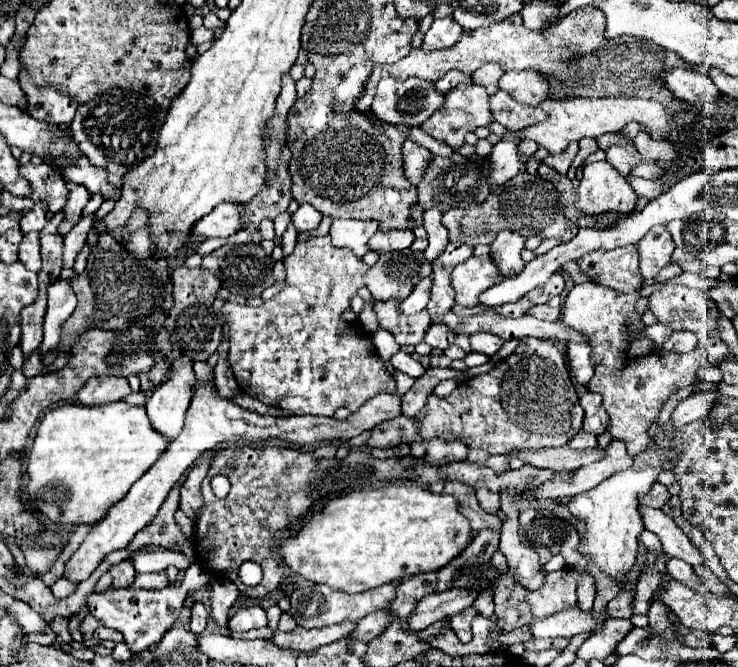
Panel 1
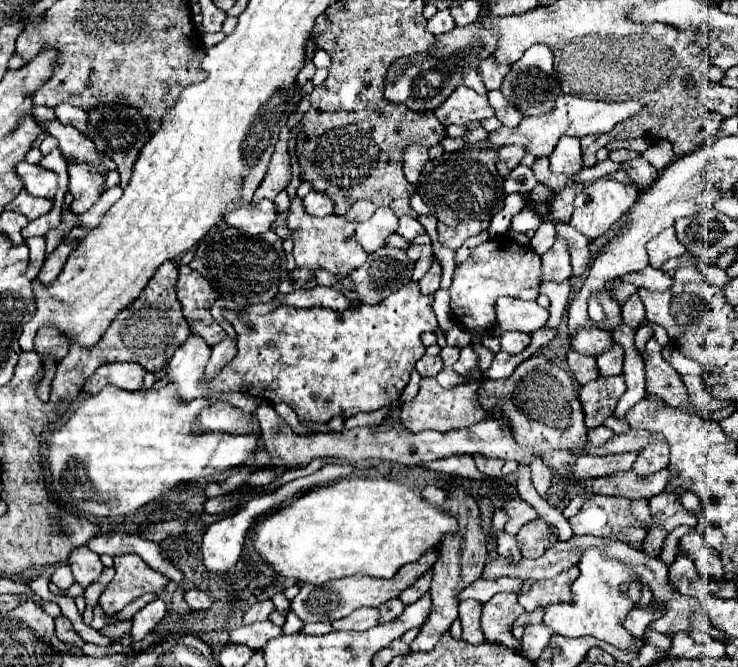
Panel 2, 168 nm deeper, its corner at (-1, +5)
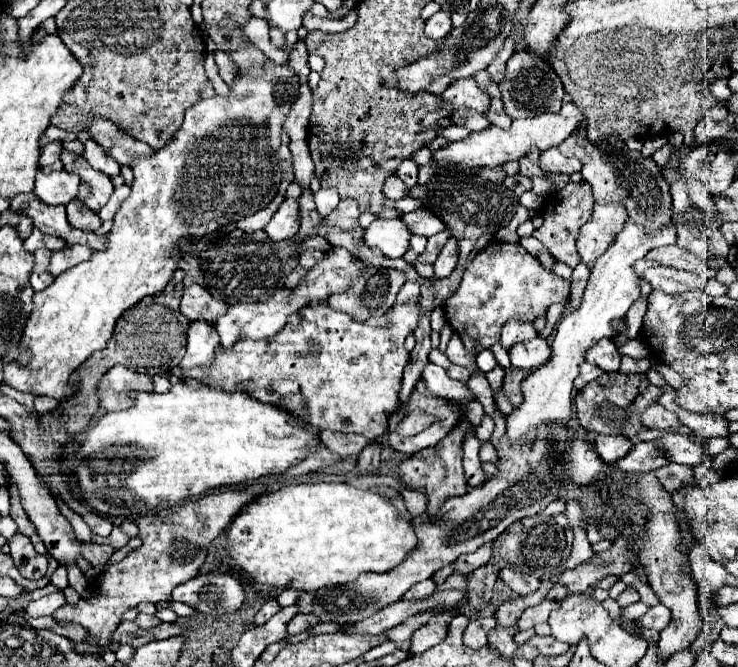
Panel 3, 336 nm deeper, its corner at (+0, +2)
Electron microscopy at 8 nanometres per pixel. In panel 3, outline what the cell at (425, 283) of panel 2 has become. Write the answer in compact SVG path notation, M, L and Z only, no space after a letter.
M451 237L451 239L447 241L447 245L443 247L443 251L439 253L437 261L433 263L433 269L435 269L433 279L443 279L443 277L447 277L447 275L455 269L455 265L457 265L457 241Z

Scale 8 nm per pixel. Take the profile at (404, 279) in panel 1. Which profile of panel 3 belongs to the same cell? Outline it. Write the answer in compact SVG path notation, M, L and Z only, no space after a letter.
M365 267L365 273L359 275L351 287L343 293L333 293L329 297L329 307L335 311L345 311L357 321L367 317L383 315L393 303L407 281L403 271L385 269L385 267Z

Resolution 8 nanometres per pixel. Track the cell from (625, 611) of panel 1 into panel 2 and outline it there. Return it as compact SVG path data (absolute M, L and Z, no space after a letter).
M666 488L664 492L660 492L658 496L650 498L650 510L652 510L652 516L656 518L658 526L654 530L650 530L648 538L646 538L646 554L648 556L656 556L664 544L664 538L680 524L688 524L688 526L696 526L698 524L698 518L688 514L684 510L684 506L680 504L678 500L678 494L676 490L670 490Z

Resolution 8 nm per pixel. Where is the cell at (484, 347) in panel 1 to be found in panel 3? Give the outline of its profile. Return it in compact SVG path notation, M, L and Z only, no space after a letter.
M541 337L529 339L527 343L517 343L509 349L511 367L527 369L527 371L541 367L549 359L549 355L551 355L551 347Z

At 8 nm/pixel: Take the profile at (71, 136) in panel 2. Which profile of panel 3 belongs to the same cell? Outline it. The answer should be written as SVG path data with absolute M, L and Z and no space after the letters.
M83 141L83 157L99 171L107 173L109 177L117 175L119 173L119 163L109 157L107 153L103 153L103 149L99 149L99 145L95 145L95 141Z

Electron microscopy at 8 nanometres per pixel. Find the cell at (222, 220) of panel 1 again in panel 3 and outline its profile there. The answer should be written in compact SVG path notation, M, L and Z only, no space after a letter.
M287 199L279 205L277 213L271 217L271 221L265 225L265 233L273 239L273 241L283 241L293 237L299 231L299 205L293 199Z

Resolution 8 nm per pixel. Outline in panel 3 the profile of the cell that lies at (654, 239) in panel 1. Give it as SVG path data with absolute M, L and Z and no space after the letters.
M667 245L667 247L657 247L647 253L649 261L659 261L661 265L675 267L675 269L687 269L695 271L699 267L699 259L691 255L689 251L681 249L679 245Z

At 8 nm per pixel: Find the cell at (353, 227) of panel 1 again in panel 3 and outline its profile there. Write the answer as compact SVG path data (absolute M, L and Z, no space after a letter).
M377 217L365 229L365 243L371 249L379 249L385 257L403 257L409 249L411 233L407 233L401 219L383 219Z

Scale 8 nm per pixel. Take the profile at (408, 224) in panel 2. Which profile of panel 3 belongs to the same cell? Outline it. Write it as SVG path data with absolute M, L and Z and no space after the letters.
M415 211L415 213L407 213L401 217L403 223L407 225L407 229L411 231L411 235L423 235L423 237L431 237L439 231L445 229L443 221L439 221L439 217L431 217L431 213L423 211Z

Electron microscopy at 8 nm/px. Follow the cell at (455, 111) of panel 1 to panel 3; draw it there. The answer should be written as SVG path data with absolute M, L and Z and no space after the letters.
M467 77L463 81L455 81L447 93L441 95L443 101L447 101L451 109L451 117L461 117L465 109L473 109L477 113L487 113L491 99L477 87L473 77Z

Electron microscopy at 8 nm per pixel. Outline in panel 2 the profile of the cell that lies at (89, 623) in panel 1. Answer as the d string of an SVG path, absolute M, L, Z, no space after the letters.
M122 620L122 622L102 628L100 634L110 636L110 638L130 638L130 630L132 630L132 620Z

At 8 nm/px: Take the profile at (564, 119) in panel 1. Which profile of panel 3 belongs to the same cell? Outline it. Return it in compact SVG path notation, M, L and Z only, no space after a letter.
M569 101L569 103L563 103L559 113L543 113L543 115L535 115L529 119L515 119L507 131L493 125L485 131L471 133L463 141L453 141L445 149L437 149L433 153L433 159L441 165L457 163L457 165L467 165L467 167L497 167L507 161L525 157L531 151L531 147L545 151L549 147L561 145L569 135L577 133L577 129L581 127L587 127L587 115L581 107Z

